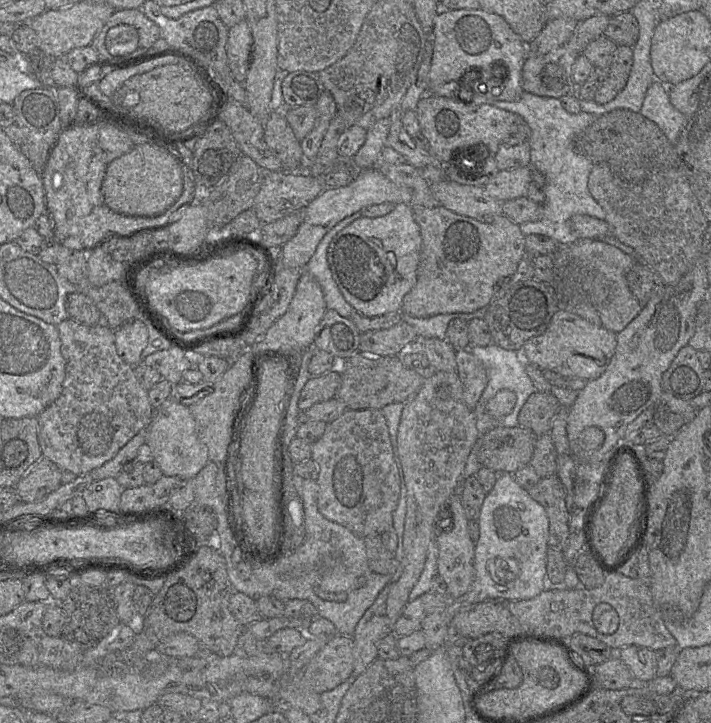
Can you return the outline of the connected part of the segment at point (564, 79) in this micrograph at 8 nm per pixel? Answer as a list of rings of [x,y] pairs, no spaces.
[[[566,44],[544,55],[527,55],[522,69],[524,92],[557,99],[576,94],[572,67],[577,57]]]

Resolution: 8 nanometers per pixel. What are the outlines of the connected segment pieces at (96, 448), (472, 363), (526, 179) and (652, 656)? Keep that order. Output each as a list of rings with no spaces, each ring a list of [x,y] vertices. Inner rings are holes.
[[[70,318],[56,327],[65,359],[66,375],[59,397],[37,417],[38,441],[43,457],[55,463],[62,471],[80,476],[111,460],[130,439],[149,425],[154,409],[148,391],[136,378],[134,366],[125,363],[117,354],[115,330],[99,325],[84,325]]]
[[[468,349],[456,350],[456,371],[463,385],[463,398],[474,411],[487,383],[488,374],[481,361]]]
[[[526,166],[498,171],[484,186],[484,189],[491,197],[505,202],[523,196],[526,197],[531,182],[532,169],[530,166]]]
[[[637,645],[623,647],[620,659],[633,673],[636,683],[647,683],[657,675],[656,651]]]

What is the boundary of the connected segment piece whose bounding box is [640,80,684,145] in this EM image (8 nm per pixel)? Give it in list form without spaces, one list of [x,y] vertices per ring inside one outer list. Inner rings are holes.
[[[655,80],[647,90],[640,112],[661,129],[670,143],[677,143],[684,116],[672,105],[668,86]]]

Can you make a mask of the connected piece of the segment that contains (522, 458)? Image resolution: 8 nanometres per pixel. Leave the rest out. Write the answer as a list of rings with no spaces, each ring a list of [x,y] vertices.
[[[500,425],[480,435],[473,450],[482,467],[515,473],[529,465],[538,436],[520,425]]]

